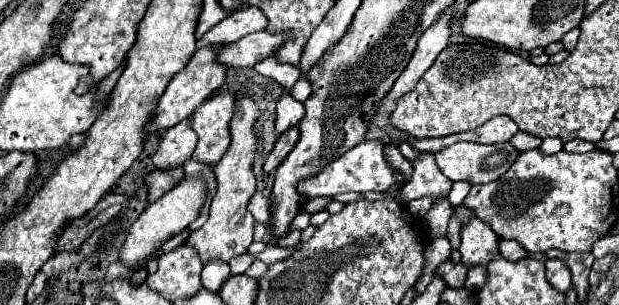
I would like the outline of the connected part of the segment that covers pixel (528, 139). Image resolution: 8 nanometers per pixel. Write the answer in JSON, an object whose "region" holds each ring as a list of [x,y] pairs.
{"region":[[[518,130],[514,136],[512,136],[512,146],[516,146],[518,148],[518,152],[526,152],[526,150],[534,150],[534,148],[538,148],[540,144],[542,144],[542,140],[540,138],[536,138],[536,136],[530,136],[530,134],[526,134],[526,132],[522,132],[522,130]]]}

